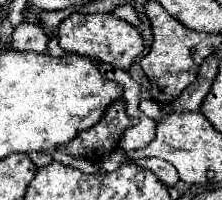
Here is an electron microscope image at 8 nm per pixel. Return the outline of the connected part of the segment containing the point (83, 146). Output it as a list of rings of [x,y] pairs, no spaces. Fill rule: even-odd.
[[[117,99],[115,103],[111,103],[107,107],[103,119],[95,127],[91,127],[87,131],[79,131],[73,141],[69,141],[57,149],[65,155],[81,157],[91,163],[101,163],[105,155],[109,155],[111,151],[117,149],[121,135],[131,125],[139,123],[139,117],[129,117],[125,109],[127,109],[127,101]]]

